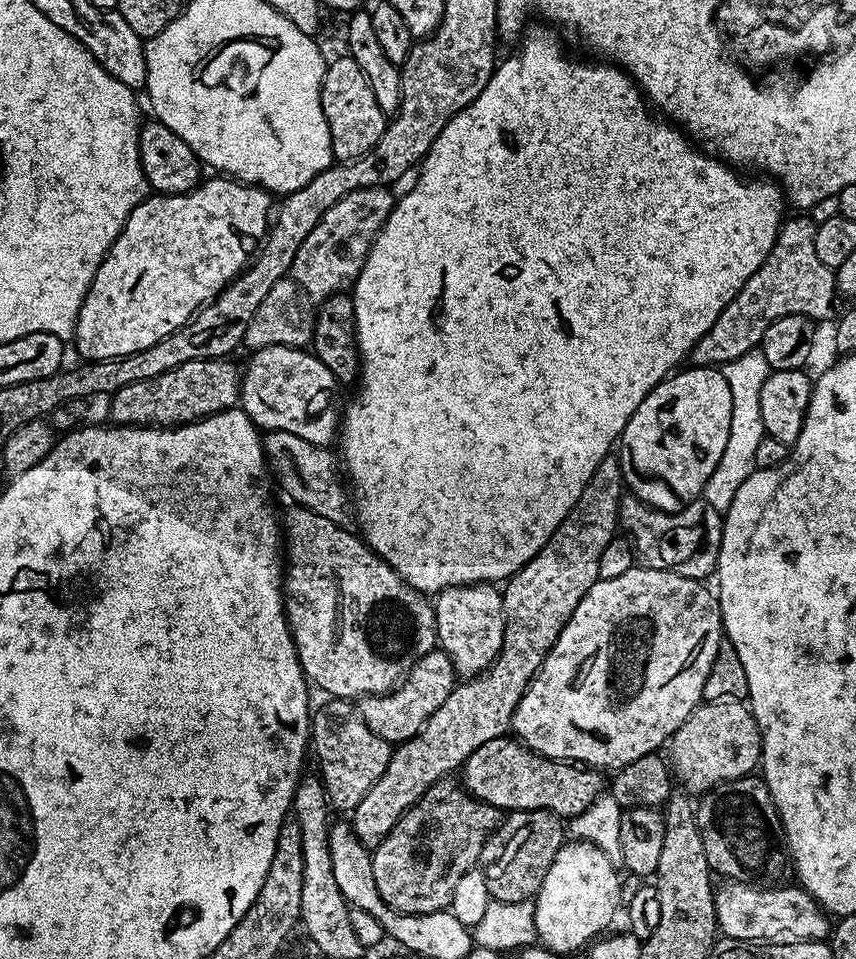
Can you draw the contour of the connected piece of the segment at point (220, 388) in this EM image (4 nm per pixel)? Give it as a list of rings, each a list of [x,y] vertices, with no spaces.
[[[228,358],[218,360],[191,360],[158,374],[158,378],[146,378],[142,382],[130,382],[122,390],[111,393],[112,420],[116,426],[175,426],[193,424],[195,420],[205,420],[240,402],[239,367],[232,365]]]

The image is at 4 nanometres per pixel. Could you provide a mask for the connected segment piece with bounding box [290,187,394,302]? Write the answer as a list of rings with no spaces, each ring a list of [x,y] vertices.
[[[387,187],[359,188],[346,194],[346,198],[338,198],[338,202],[322,214],[318,226],[306,234],[292,259],[290,279],[309,301],[325,300],[339,292],[348,292],[355,285],[370,246],[392,209],[394,196],[388,192],[391,191]]]

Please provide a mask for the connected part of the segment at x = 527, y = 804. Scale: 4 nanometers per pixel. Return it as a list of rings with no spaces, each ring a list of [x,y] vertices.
[[[508,734],[478,746],[478,750],[464,760],[463,772],[462,787],[476,800],[501,810],[546,810],[561,818],[582,814],[606,788],[603,771],[540,756]]]

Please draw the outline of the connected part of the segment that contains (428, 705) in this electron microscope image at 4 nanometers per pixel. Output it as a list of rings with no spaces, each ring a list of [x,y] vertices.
[[[439,646],[427,652],[413,664],[409,670],[406,679],[397,684],[391,692],[383,692],[380,696],[361,696],[358,700],[358,711],[362,722],[378,734],[390,745],[404,744],[410,738],[417,736],[426,726],[426,722],[450,698],[450,694],[456,688],[458,675],[455,667],[452,665],[447,653]]]

